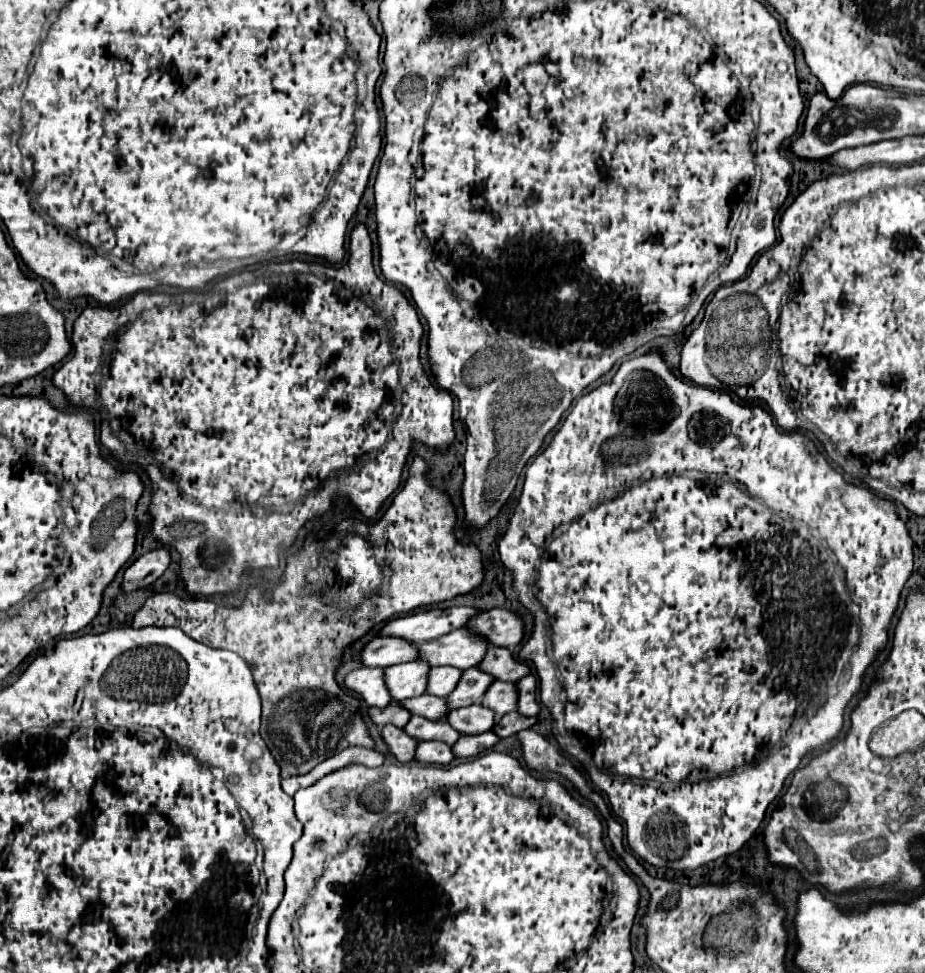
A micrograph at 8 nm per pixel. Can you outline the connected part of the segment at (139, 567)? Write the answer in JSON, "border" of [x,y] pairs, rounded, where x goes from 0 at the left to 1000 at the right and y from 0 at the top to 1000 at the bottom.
{"border":[[[170,563],[148,573],[133,590],[133,608],[144,608],[165,600],[183,582],[183,565]]]}

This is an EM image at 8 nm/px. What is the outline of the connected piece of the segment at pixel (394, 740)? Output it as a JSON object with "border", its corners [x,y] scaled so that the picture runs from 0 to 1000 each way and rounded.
{"border":[[[418,744],[414,746],[412,750],[412,758],[416,761],[416,765],[421,767],[421,773],[436,785],[444,783],[446,781],[446,775],[449,775],[449,767],[451,767],[451,761],[440,756],[434,748],[427,748],[425,744]]]}

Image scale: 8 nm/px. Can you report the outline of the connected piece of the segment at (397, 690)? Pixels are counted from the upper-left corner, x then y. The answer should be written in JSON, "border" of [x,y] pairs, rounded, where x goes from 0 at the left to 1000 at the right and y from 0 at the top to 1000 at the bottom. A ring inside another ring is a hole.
{"border":[[[453,678],[421,684],[416,689],[416,701],[423,717],[436,719],[457,713],[462,703],[462,691],[464,691],[462,680],[453,680]]]}

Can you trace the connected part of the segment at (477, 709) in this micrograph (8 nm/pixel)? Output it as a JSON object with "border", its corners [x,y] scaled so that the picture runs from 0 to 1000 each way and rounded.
{"border":[[[511,724],[505,728],[488,730],[483,742],[498,754],[522,754],[535,744],[535,734],[529,728]]]}

